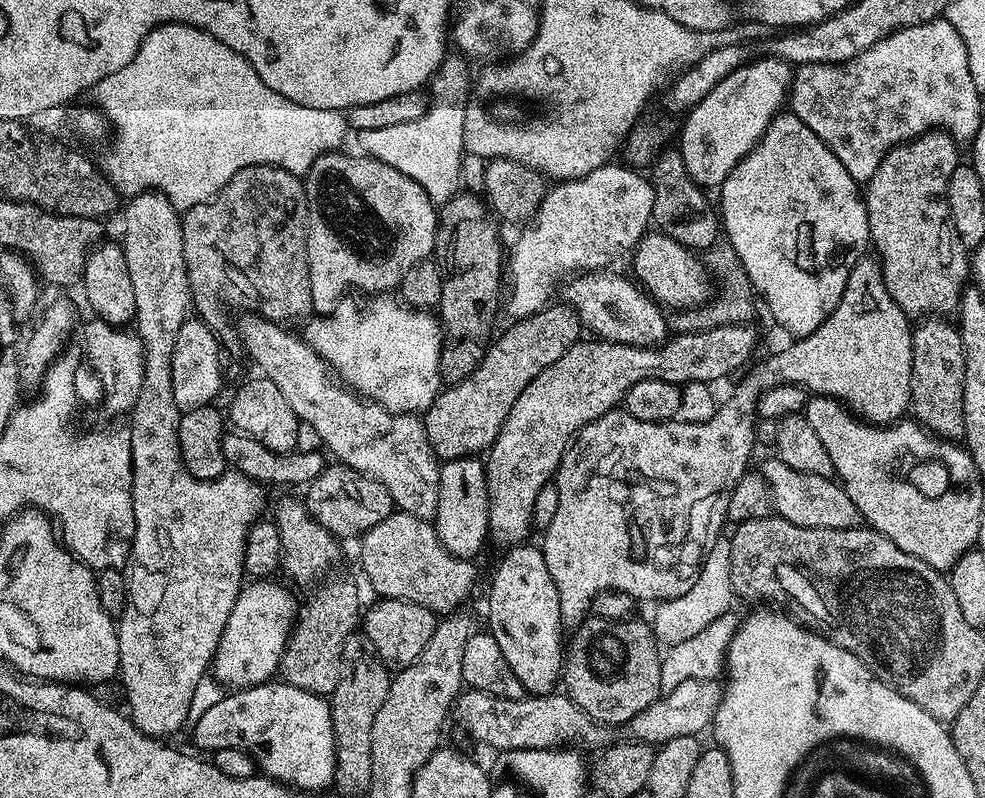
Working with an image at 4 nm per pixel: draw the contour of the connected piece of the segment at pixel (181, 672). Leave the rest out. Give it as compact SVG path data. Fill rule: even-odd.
M153 190L143 192L141 196L131 197L124 208L124 240L122 247L126 266L130 270L130 282L134 285L134 298L136 299L136 315L134 317L134 331L140 337L140 344L144 348L144 377L142 378L142 390L138 390L138 398L134 406L130 409L132 424L130 431L132 434L132 517L136 523L136 529L132 531L132 552L128 556L126 571L124 572L125 590L127 592L127 604L124 612L118 617L118 627L116 637L118 638L118 650L120 651L120 670L118 680L124 683L124 688L128 691L128 712L132 728L140 732L143 736L153 738L165 738L171 732L176 732L180 724L188 720L188 711L192 708L192 699L196 696L196 687L200 684L200 679L210 668L212 655L216 653L216 647L220 641L222 630L226 626L226 618L234 606L237 594L240 593L242 581L245 579L244 571L244 547L248 531L253 524L261 519L260 512L260 490L261 485L248 476L241 476L240 473L231 470L225 471L223 476L216 480L196 480L184 468L180 461L179 447L174 446L174 416L172 412L177 411L174 390L172 389L172 355L174 346L178 342L178 330L182 330L185 320L189 319L188 296L190 297L190 285L188 283L188 271L184 265L184 247L182 246L182 219L181 213L176 211L176 207L164 197L163 192Z

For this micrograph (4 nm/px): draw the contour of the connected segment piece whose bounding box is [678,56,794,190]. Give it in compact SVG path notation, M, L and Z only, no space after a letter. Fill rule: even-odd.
M767 57L758 62L746 62L716 84L685 117L678 150L690 178L705 190L719 189L716 180L724 183L728 175L755 150L772 120L787 101L791 91L793 69L780 59Z

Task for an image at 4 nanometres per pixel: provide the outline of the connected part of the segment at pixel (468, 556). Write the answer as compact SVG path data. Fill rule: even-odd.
M465 458L462 460L450 460L447 461L441 467L440 470L440 493L438 494L438 506L436 507L436 515L434 517L434 527L436 529L436 536L442 542L442 546L447 550L450 554L454 554L458 558L462 558L463 560L471 560L475 561L477 559L476 555L479 554L480 551L484 548L484 540L489 539L488 535L488 479L486 478L486 474L484 473L485 465L481 463L479 459L476 458Z

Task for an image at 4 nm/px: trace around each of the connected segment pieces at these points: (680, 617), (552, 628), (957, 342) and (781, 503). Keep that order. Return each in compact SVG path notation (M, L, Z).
M731 539L716 540L710 554L704 560L704 565L700 568L694 586L690 586L690 590L686 590L686 594L682 594L678 598L661 600L655 605L654 631L657 641L661 645L671 646L686 642L690 638L694 638L694 634L702 634L702 630L706 630L706 626L710 626L710 622L729 615L731 608L728 607L732 604L732 587L734 587L731 549Z
M525 542L509 547L508 552L500 560L496 573L492 576L492 585L488 588L488 624L493 638L502 646L502 654L506 662L510 662L510 670L518 674L525 693L548 694L553 691L556 679L562 676L562 660L564 644L560 641L560 599L554 578L550 578L550 570L546 566L546 558L539 547L531 548L531 543Z
M924 318L912 328L912 402L915 419L941 440L959 441L964 434L964 347L959 327L944 318Z
M771 458L762 467L762 475L771 492L775 515L807 528L854 528L861 514L846 490L835 479L818 474L806 474L786 466L779 458Z

